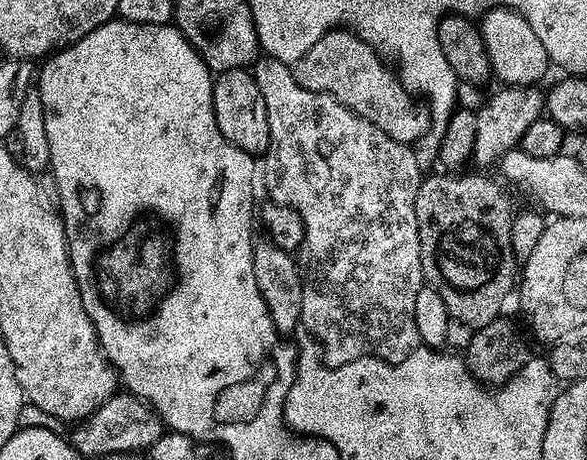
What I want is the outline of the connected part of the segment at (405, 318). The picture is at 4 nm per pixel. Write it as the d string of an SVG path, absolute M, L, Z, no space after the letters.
M280 58L258 59L256 63L252 65L251 71L255 78L255 82L259 86L259 94L263 94L263 102L265 103L265 109L267 110L269 148L264 152L263 160L265 160L265 188L269 191L268 199L275 204L291 206L291 210L295 210L299 214L299 218L303 218L303 230L305 231L305 237L303 238L300 248L298 248L295 253L295 259L297 262L297 268L301 272L301 285L303 286L303 310L301 311L301 324L303 325L304 331L310 332L312 336L321 343L321 352L325 356L325 363L331 368L334 368L335 366L343 366L347 362L355 362L364 356L374 356L380 360L385 360L389 364L397 364L401 360L405 360L422 343L419 329L415 324L415 298L418 297L419 290L423 285L423 277L421 275L421 247L419 246L419 226L417 225L417 219L415 218L415 198L419 194L419 186L423 179L423 169L421 169L417 164L416 151L414 151L414 149L408 144L395 142L395 138L387 138L387 134L383 134L383 130L379 130L371 122L367 122L363 118L359 118L359 114L355 114L352 110L350 110L350 108L343 106L335 98L331 98L327 94L316 92L315 90L300 88L293 77L292 67L282 62Z

